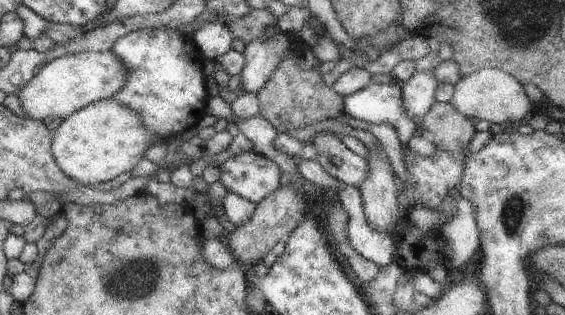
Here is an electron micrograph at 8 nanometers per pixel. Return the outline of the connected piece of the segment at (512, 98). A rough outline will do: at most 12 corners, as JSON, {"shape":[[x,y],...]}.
{"shape":[[481,68],[450,104],[471,120],[525,123],[535,107],[507,72]]}

